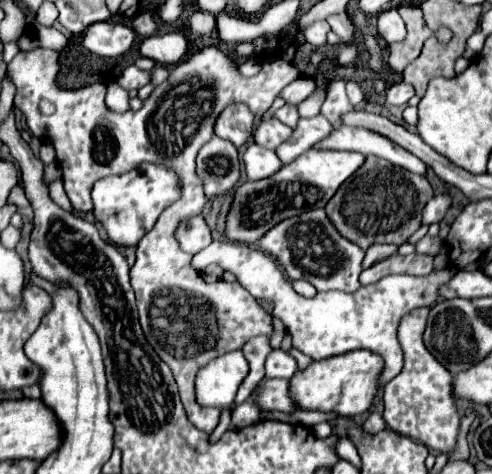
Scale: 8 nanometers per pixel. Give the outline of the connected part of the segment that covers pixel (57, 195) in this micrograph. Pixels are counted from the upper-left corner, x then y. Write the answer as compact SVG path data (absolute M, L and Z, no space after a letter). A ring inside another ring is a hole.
M56 180L56 182L50 184L50 198L52 198L60 208L72 212L72 204L70 204L70 200L68 200L64 188L62 188L62 180Z

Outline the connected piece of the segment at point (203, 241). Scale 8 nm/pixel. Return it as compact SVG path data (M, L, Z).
M196 216L196 218L188 220L188 222L184 222L178 228L176 238L178 238L182 250L188 252L188 254L196 254L196 252L200 252L202 248L206 248L212 242L210 228L206 226L202 216Z

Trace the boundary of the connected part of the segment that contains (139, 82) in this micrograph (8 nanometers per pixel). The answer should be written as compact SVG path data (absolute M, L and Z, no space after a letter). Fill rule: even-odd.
M128 66L122 72L122 76L120 76L120 86L126 88L126 90L138 90L138 88L142 88L148 82L150 82L150 74L148 72L142 72L136 66Z

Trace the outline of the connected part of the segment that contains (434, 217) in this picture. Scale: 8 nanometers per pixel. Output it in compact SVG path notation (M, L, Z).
M442 192L442 194L434 196L434 198L426 204L426 208L424 208L424 212L422 212L422 224L440 222L440 220L444 218L446 210L450 208L450 204L452 204L452 196L450 196L448 192Z

